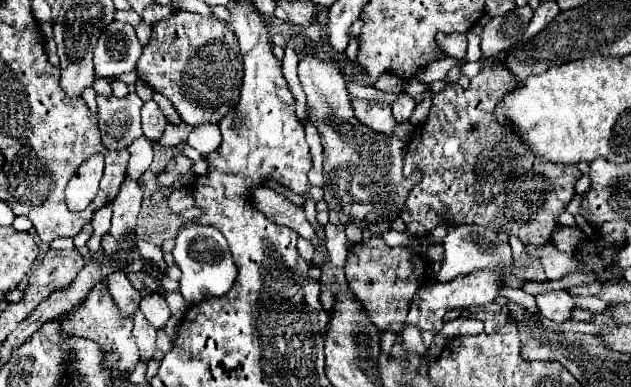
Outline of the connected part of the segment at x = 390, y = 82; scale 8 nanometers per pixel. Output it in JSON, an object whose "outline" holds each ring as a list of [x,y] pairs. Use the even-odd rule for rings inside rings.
{"outline":[[[381,75],[379,77],[379,81],[377,81],[377,85],[375,85],[377,89],[381,89],[381,91],[389,91],[389,93],[403,93],[403,81],[399,79],[399,77],[395,77],[395,75]]]}

